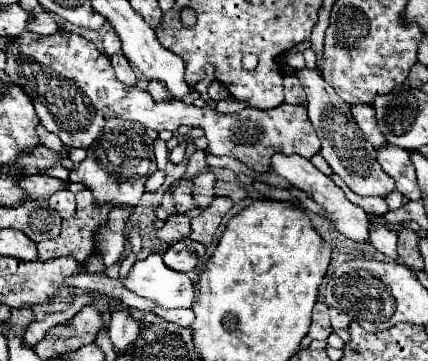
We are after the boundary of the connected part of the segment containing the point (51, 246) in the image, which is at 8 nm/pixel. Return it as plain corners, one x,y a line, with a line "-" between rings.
82,190
76,194
78,214
70,222
62,222
62,232
58,238
38,242
38,258
58,258
58,256
72,256
80,264
86,262
88,256
96,250
94,234
100,226
106,224
112,206
96,206
94,194
90,190

